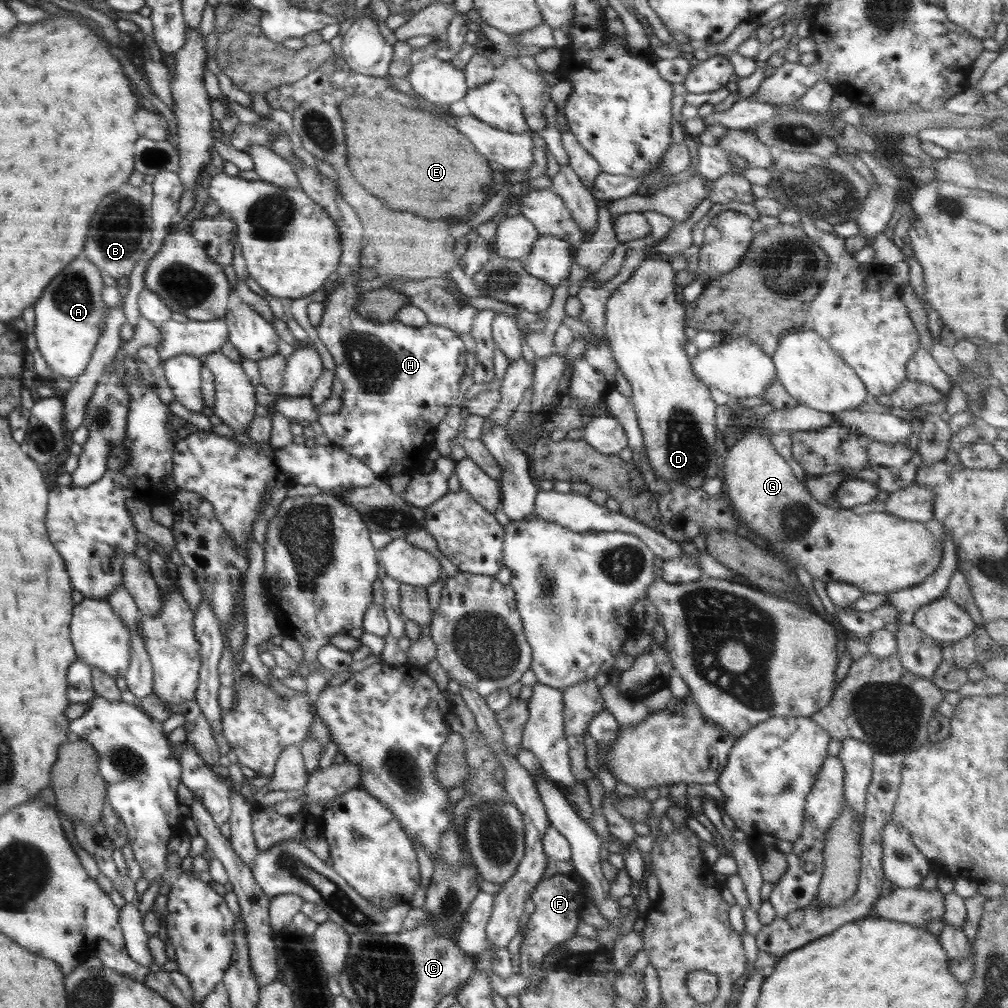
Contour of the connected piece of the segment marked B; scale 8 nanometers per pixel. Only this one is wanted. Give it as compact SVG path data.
M149 183L142 186L124 185L118 194L104 198L104 206L96 210L96 218L92 218L92 234L88 234L88 250L84 255L94 262L105 275L116 280L130 277L135 266L150 249L152 242L152 211L154 187Z

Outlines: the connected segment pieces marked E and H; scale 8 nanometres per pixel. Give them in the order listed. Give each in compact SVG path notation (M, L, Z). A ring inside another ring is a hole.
M360 95L346 97L338 104L338 109L344 120L348 168L352 170L352 176L366 190L374 190L372 194L384 204L390 204L390 210L406 210L424 218L452 218L466 222L496 194L490 162L484 162L472 142L468 142L468 138L456 128L450 128L444 120L440 120L440 116Z
M301 160L300 164L302 168L295 165L293 168L300 180L301 189L337 223L342 239L342 257L336 272L343 283L340 283L336 291L326 295L320 324L314 327L318 338L334 359L336 365L334 376L340 379L343 386L342 406L335 414L318 416L317 421L325 430L332 445L341 447L348 454L358 458L379 477L411 472L412 462L422 458L433 448L436 427L450 406L462 396L459 382L466 372L467 349L459 338L459 333L448 327L432 323L419 327L406 326L397 320L374 322L370 318L362 318L354 310L354 303L363 292L356 288L356 283L360 280L356 274L360 268L359 253L364 246L363 234L360 232L362 226L352 206L338 191L336 182L307 166L304 161Z

